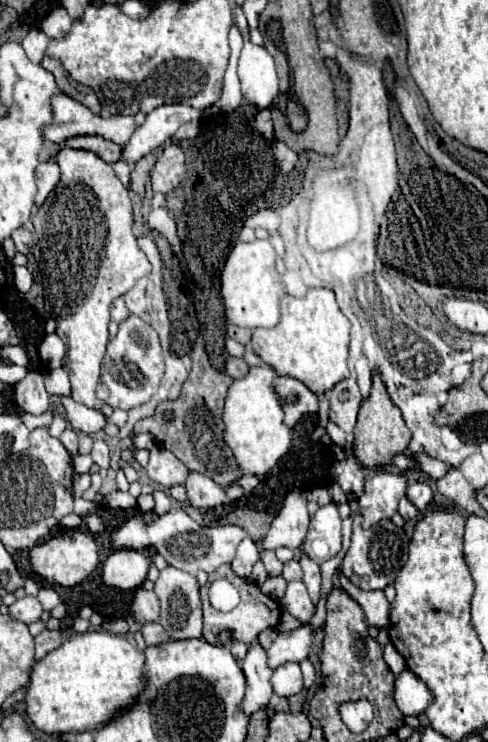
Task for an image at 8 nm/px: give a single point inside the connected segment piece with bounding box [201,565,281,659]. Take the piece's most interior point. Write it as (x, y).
(236, 630)

